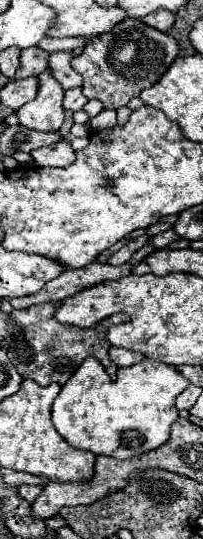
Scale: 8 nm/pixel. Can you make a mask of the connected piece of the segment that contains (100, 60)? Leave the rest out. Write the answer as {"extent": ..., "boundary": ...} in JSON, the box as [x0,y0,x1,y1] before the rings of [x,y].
{"extent":[72,17,178,109],"boundary":[[[126,17],[112,31],[92,37],[90,43],[82,49],[82,53],[72,59],[72,67],[84,77],[82,93],[88,99],[102,101],[104,109],[118,109],[118,107],[124,107],[132,97],[138,97],[142,89],[148,89],[154,83],[158,83],[176,57],[178,57],[178,41],[174,37],[170,37],[168,33],[162,33],[154,27],[148,27],[140,19]]]}

